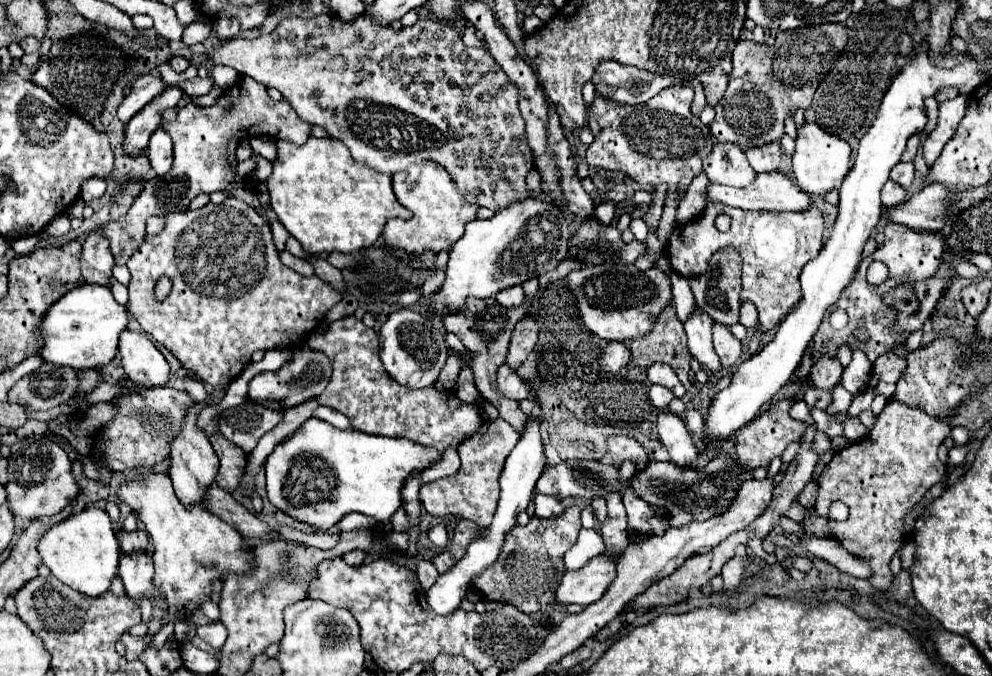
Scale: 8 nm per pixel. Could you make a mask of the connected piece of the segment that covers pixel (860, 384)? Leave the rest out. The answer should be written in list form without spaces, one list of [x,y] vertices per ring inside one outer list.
[[[856,350],[852,356],[852,362],[848,364],[848,368],[842,374],[844,388],[854,396],[860,394],[866,388],[866,382],[870,380],[870,370],[872,370],[870,360],[866,356],[862,356],[860,350]]]

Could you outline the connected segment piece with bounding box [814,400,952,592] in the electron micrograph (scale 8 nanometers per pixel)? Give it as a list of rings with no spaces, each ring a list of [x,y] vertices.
[[[888,400],[884,410],[878,416],[876,426],[870,430],[870,434],[854,444],[848,444],[844,450],[838,450],[832,458],[832,462],[826,466],[824,474],[818,480],[818,500],[816,500],[816,512],[820,516],[828,516],[830,504],[834,500],[844,502],[850,508],[850,516],[844,522],[830,520],[832,526],[832,536],[838,540],[850,554],[856,558],[862,558],[870,564],[872,568],[872,578],[870,584],[876,590],[886,590],[892,582],[892,572],[888,570],[888,564],[892,556],[900,550],[900,546],[906,540],[906,524],[904,516],[920,502],[920,498],[936,484],[942,480],[946,474],[946,466],[938,460],[938,446],[950,436],[950,422],[946,418],[932,418],[920,408],[910,408],[898,400]]]

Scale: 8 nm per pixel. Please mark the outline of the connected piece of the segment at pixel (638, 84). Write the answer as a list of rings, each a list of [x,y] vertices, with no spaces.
[[[618,62],[600,64],[592,76],[592,82],[596,84],[596,92],[620,104],[644,104],[662,88],[678,84],[672,76],[660,76]]]

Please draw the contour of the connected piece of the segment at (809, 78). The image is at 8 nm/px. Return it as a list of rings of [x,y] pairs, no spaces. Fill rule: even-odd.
[[[818,24],[818,26],[802,26],[798,30],[786,30],[776,36],[776,42],[772,46],[740,40],[732,52],[732,72],[728,76],[726,94],[722,102],[716,106],[716,118],[710,124],[714,138],[718,142],[738,144],[742,150],[746,150],[748,146],[762,146],[780,140],[784,136],[786,114],[796,112],[798,108],[806,110],[810,106],[818,84],[830,72],[838,52],[846,46],[846,42],[848,42],[846,26],[842,24]]]

